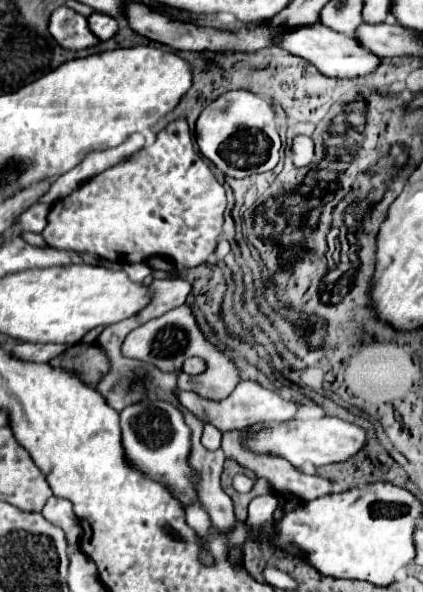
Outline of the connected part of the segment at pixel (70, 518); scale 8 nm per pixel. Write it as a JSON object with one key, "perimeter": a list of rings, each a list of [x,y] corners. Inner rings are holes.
{"perimeter":[[[51,497],[45,503],[41,513],[49,523],[53,523],[53,525],[57,525],[57,527],[61,527],[65,531],[69,547],[75,547],[79,543],[81,525],[79,525],[79,521],[77,521],[77,517],[73,513],[73,505],[69,501],[59,499],[59,497]]]}

